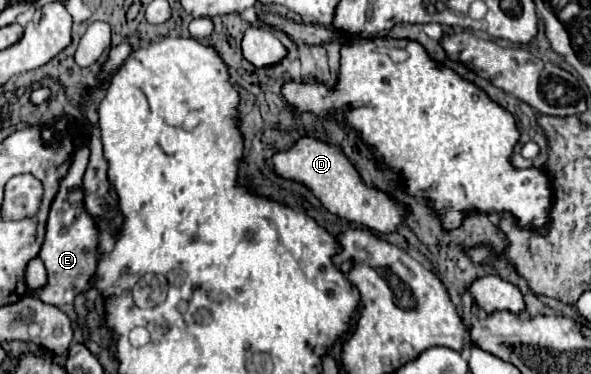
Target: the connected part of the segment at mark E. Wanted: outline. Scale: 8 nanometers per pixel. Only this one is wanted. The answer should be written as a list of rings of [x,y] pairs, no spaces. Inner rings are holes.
[[[83,144],[73,154],[73,164],[71,164],[67,176],[63,178],[63,184],[51,204],[51,212],[49,212],[49,220],[47,220],[45,242],[41,246],[41,260],[47,268],[49,282],[45,288],[37,290],[35,294],[45,304],[51,304],[51,306],[73,304],[75,298],[79,294],[83,294],[87,290],[87,286],[91,284],[91,280],[95,278],[95,270],[97,270],[97,262],[99,262],[99,250],[97,250],[99,248],[99,228],[93,220],[93,216],[83,206],[83,198],[85,198],[83,174],[85,174],[87,160],[89,160],[89,150]],[[63,226],[69,228],[67,234],[59,232]]]

